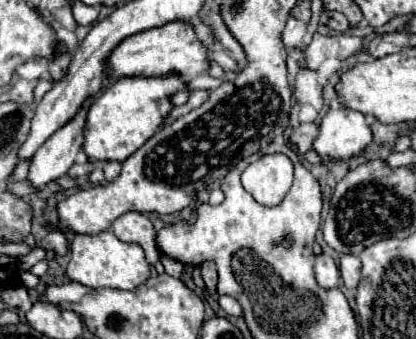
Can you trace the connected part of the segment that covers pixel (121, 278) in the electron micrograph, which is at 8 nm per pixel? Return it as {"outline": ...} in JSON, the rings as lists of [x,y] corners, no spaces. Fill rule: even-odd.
{"outline":[[[112,230],[96,236],[76,234],[70,244],[70,262],[66,274],[72,282],[84,284],[88,288],[120,288],[134,290],[150,278],[150,264],[144,258],[144,250],[136,242],[118,240]]]}

